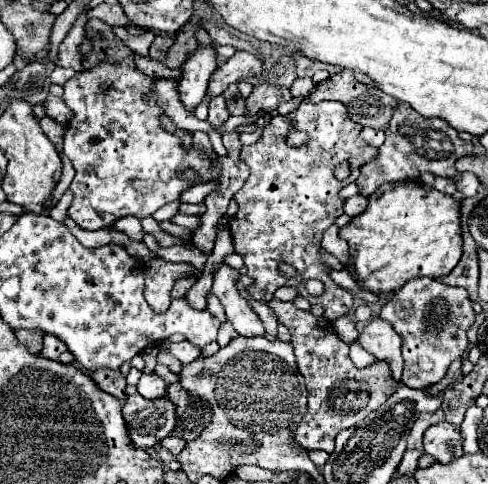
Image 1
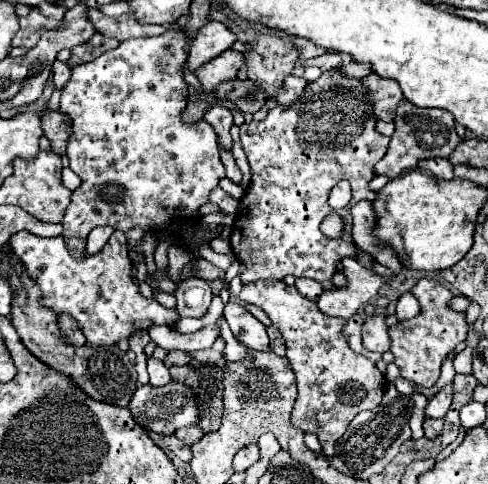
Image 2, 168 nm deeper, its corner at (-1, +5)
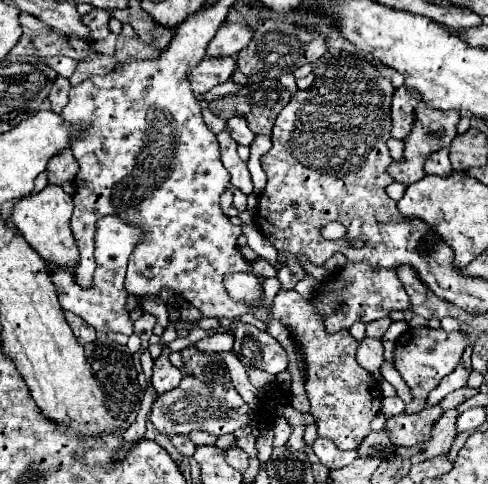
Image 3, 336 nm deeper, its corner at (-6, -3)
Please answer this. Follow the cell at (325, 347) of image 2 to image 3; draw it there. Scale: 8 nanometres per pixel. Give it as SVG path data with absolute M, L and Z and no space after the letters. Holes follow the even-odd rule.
M228 274L224 276L224 286L234 300L244 300L250 304L254 298L260 300L260 304L252 308L252 314L262 322L280 320L290 336L296 340L302 362L306 366L306 394L310 400L310 414L316 416L318 436L332 440L338 450L358 448L360 440L370 432L370 424L380 412L382 404L382 392L378 382L356 362L358 340L346 328L344 332L334 334L324 332L324 320L316 316L316 308L312 308L312 302L304 300L296 290L280 290L274 296L272 306L268 306L264 300L266 296L262 290L262 282L254 274Z

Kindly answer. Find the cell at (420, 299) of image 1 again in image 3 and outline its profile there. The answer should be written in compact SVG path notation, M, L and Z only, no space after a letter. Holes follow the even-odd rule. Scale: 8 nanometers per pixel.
M428 326L426 328L408 328L396 340L394 366L400 372L400 376L406 380L406 384L410 386L410 392L414 396L414 400L406 406L408 414L422 410L422 402L428 398L430 390L434 390L436 384L440 384L440 380L460 364L462 352L468 344L470 344L470 338L462 330L448 334L442 328L434 330L434 328L428 328Z

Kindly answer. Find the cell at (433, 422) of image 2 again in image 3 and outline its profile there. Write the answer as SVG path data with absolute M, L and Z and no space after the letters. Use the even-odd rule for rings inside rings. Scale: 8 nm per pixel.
M424 408L418 414L398 414L386 420L386 430L396 446L416 446L432 436L436 420L442 416L442 408Z

